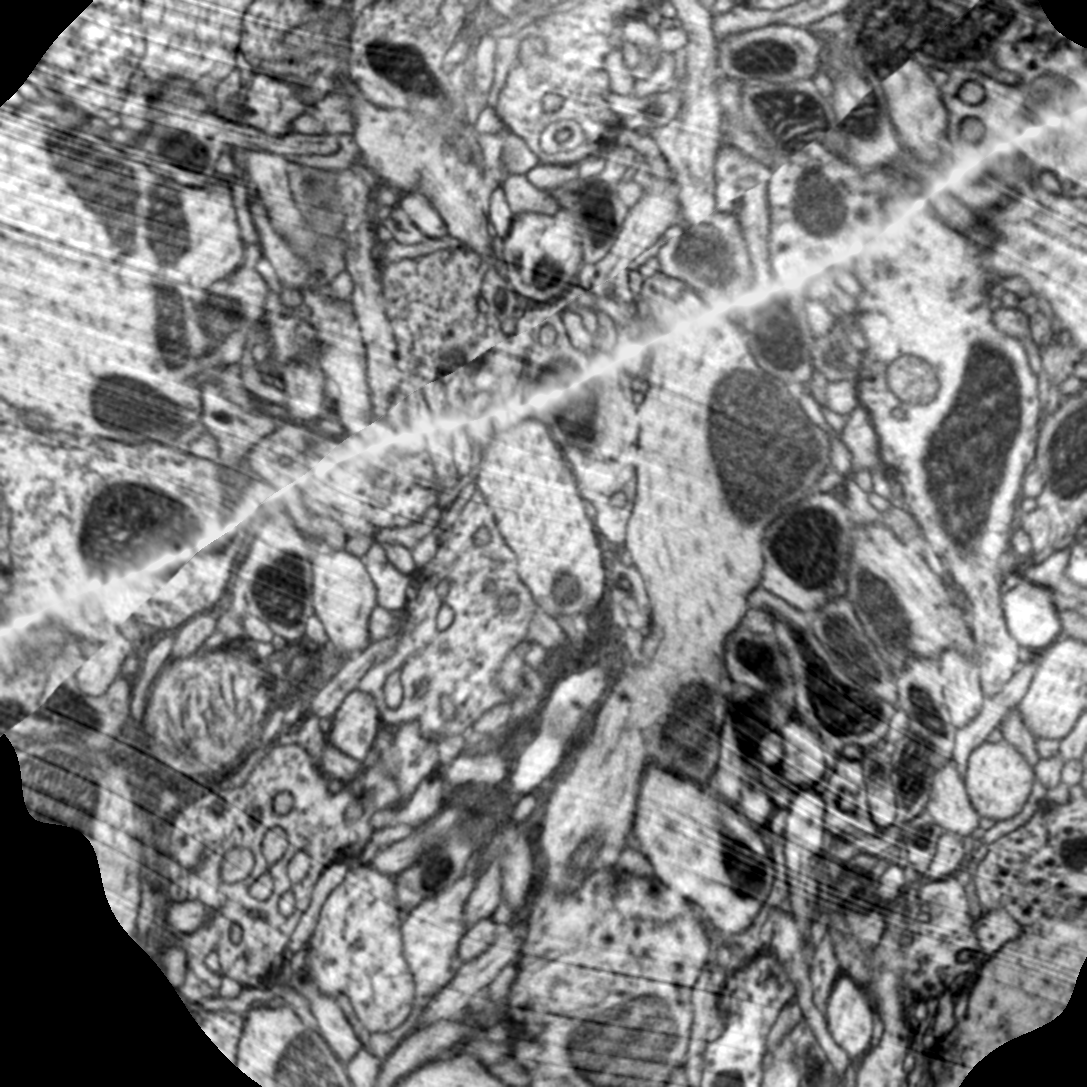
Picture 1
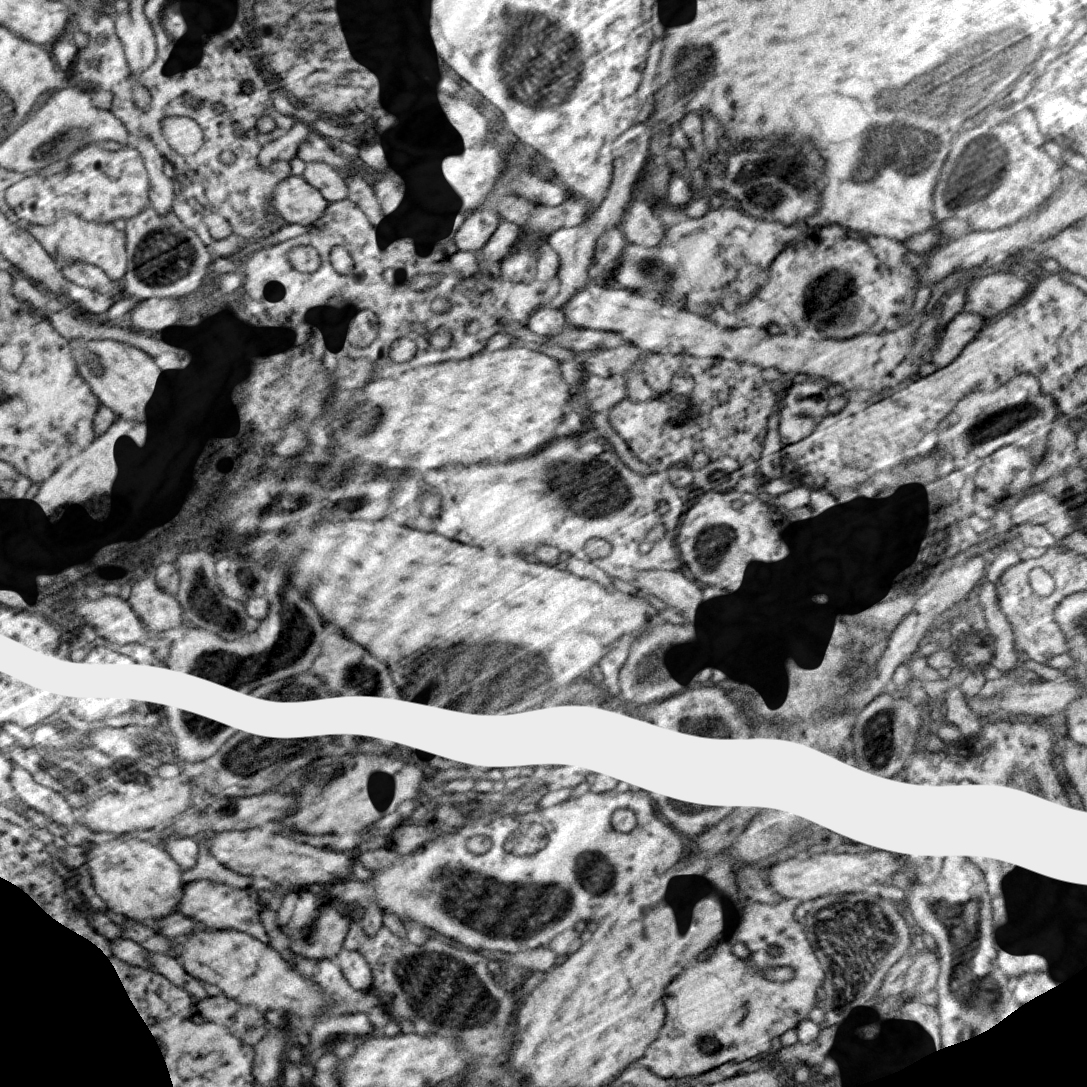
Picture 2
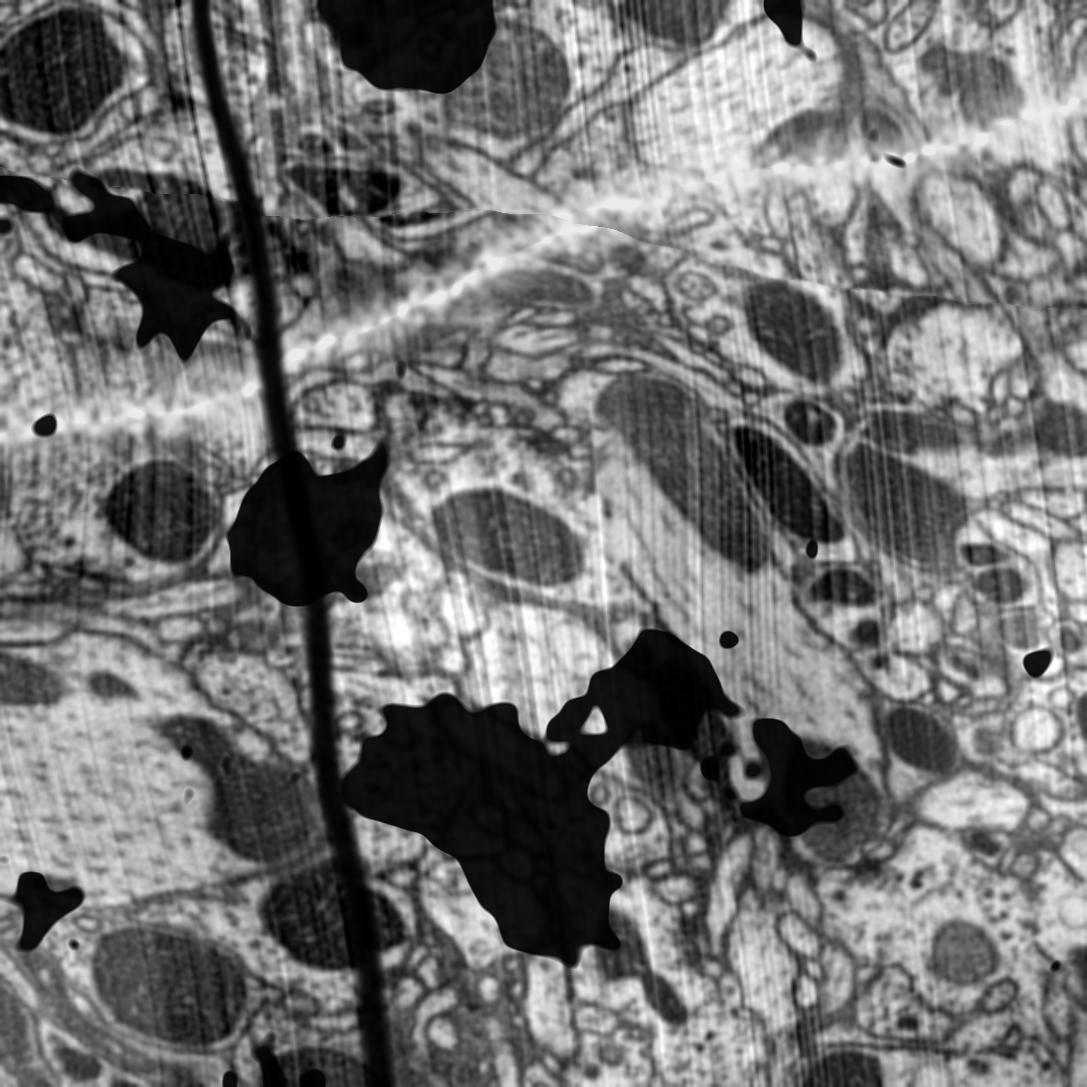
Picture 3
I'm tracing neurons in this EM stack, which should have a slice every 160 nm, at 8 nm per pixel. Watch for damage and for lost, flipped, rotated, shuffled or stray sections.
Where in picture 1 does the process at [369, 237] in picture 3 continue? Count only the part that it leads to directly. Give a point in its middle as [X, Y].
[653, 212]

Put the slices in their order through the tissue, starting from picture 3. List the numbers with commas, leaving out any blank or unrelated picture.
3, 1, 2

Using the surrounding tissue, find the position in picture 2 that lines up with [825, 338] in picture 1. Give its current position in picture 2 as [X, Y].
[558, 782]

